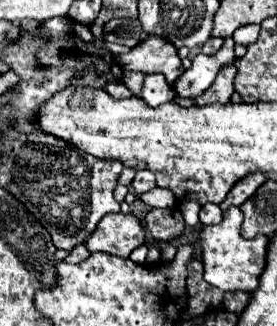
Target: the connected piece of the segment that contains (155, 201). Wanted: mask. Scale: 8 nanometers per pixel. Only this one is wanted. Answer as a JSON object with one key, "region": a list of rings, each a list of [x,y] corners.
{"region":[[[155,187],[149,193],[143,193],[141,201],[145,201],[151,207],[159,207],[159,209],[173,207],[177,203],[177,199],[173,197],[173,193],[169,193],[169,189],[161,189],[161,187]]]}

